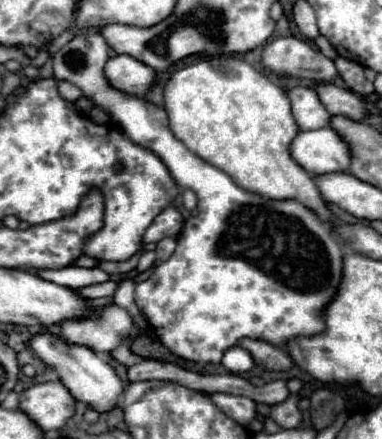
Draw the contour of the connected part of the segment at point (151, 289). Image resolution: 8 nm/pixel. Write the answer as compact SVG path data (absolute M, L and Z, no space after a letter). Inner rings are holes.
M81 33L81 35L75 35L69 43L65 43L55 55L53 55L53 71L55 71L55 79L65 79L73 85L77 85L81 91L83 91L83 97L89 97L93 99L95 105L103 107L109 111L109 115L117 121L117 125L121 127L121 131L137 145L141 147L147 147L151 149L155 155L161 157L161 161L167 165L167 169L171 171L171 177L175 179L175 183L179 187L187 187L187 189L193 189L197 193L197 199L199 199L199 205L197 205L197 215L189 217L185 223L183 223L183 229L177 237L177 247L173 251L173 255L165 261L165 263L159 263L153 271L153 275L141 283L137 283L137 289L135 289L135 303L137 307L141 309L141 313L145 315L145 321L149 323L149 327L155 331L155 335L159 337L159 341L175 355L183 357L183 359L189 359L189 361L195 361L195 363L221 363L221 357L227 349L235 347L243 337L251 337L251 339L261 339L261 341L267 341L271 345L279 345L283 347L287 339L291 337L297 337L297 335L317 335L325 329L325 321L323 321L323 311L325 311L325 305L335 297L337 293L337 287L339 287L339 281L341 281L341 263L343 263L343 247L331 237L327 225L315 215L315 211L311 211L309 207L301 205L299 201L295 199L283 199L283 201L273 201L273 199L267 199L267 197L261 197L257 193L251 193L251 191L245 191L241 189L227 173L223 173L221 169L205 163L201 157L193 155L179 139L173 137L173 133L169 131L169 121L167 121L167 113L161 109L161 107L155 107L153 103L149 101L141 101L137 97L129 97L117 89L113 89L105 75L103 75L103 65L109 57L109 45L107 41L103 39L101 33Z

